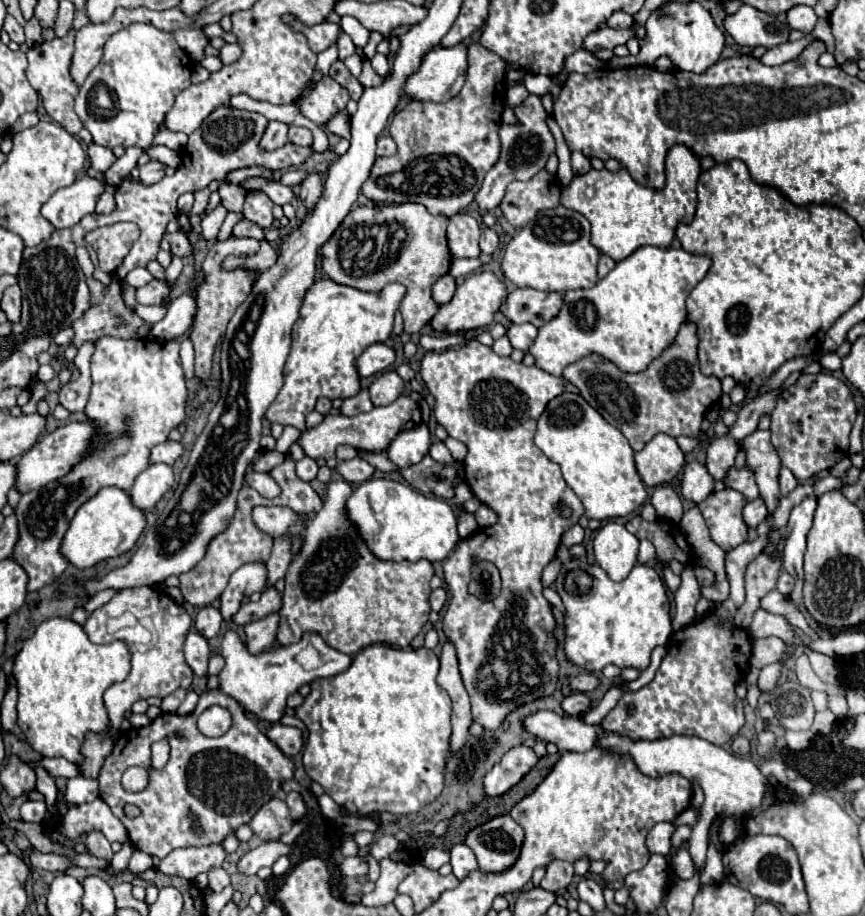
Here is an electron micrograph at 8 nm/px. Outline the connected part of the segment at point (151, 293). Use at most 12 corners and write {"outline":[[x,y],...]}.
{"outline":[[150,281],[136,289],[140,305],[160,305],[170,293],[166,281]]}

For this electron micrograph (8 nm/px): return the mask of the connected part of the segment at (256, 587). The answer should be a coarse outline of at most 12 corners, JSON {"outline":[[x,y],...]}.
{"outline":[[264,561],[242,565],[220,597],[226,621],[244,597],[264,591]]}

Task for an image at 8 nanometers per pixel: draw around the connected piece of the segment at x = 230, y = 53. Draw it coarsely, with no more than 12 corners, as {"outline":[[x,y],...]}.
{"outline":[[236,43],[220,49],[220,61],[224,65],[234,63],[240,57]]}

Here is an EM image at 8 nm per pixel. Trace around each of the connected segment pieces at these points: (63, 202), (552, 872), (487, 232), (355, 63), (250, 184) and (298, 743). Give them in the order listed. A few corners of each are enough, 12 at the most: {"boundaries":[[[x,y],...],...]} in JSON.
{"boundaries":[[[84,175],[52,195],[42,215],[72,227],[94,213],[106,183]],[[552,861],[540,887],[556,893],[574,879],[572,863]],[[484,229],[480,249],[492,255],[498,249],[498,235]],[[354,54],[344,60],[350,73],[358,78],[362,72],[361,56]],[[248,177],[240,183],[246,191],[258,189],[276,205],[294,199],[294,191],[278,181]],[[274,723],[266,735],[288,757],[302,751],[302,731]]]}

